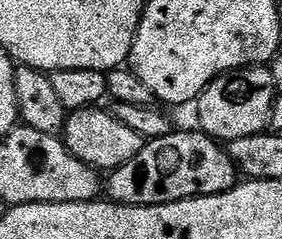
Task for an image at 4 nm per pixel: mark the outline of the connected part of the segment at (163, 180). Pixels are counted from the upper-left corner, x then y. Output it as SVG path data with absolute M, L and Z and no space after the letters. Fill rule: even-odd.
M174 130L163 138L146 142L143 150L123 166L114 168L107 176L107 196L114 204L163 206L197 196L214 196L237 187L237 163L229 157L228 147L222 146L200 130Z

